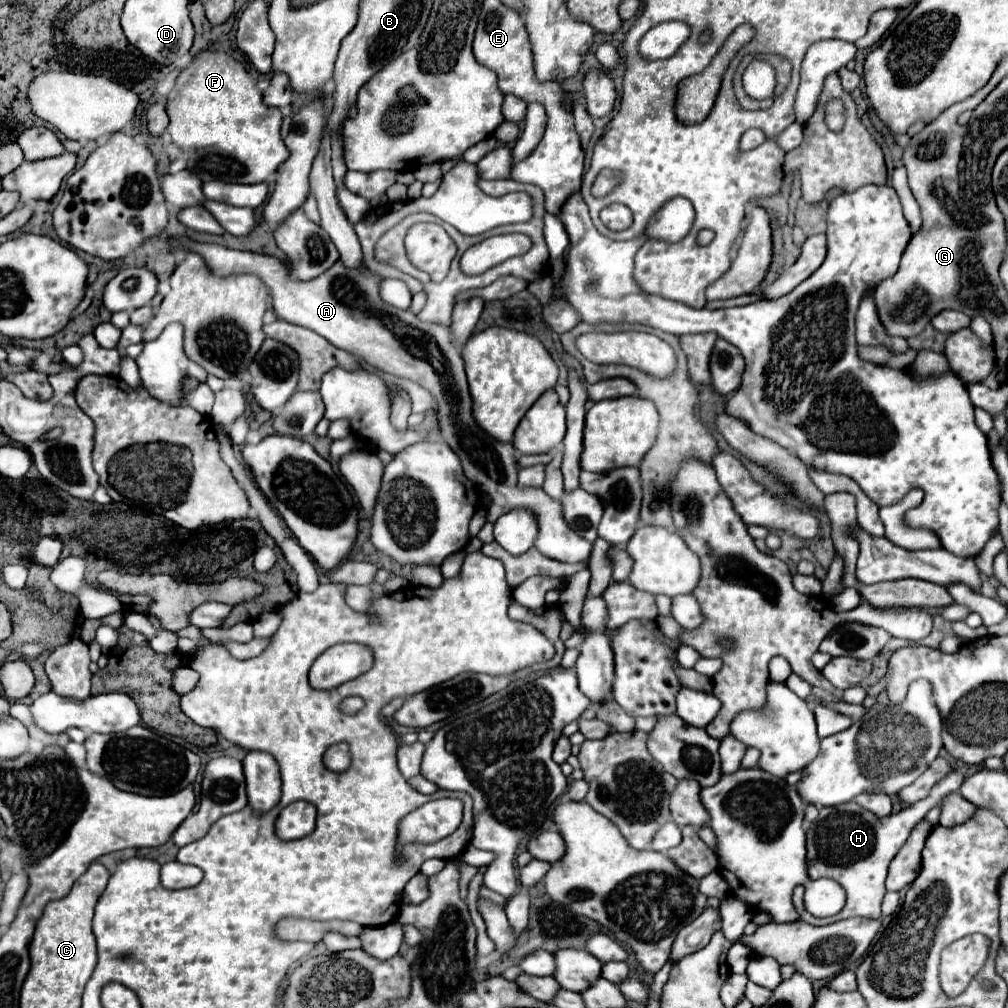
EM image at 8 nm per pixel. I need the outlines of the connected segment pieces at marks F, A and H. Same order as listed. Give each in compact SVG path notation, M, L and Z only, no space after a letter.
M203 51L195 57L195 61L181 71L177 85L167 97L167 113L169 113L169 135L175 145L179 145L187 155L187 167L201 177L201 181L221 179L229 183L265 183L277 167L289 157L289 149L281 139L281 121L283 113L277 107L267 107L263 103L263 93L255 85L253 77L245 71L243 65L233 61L231 55Z
M183 237L173 239L171 245L185 245L187 249L197 251L217 275L253 273L261 277L273 293L273 307L279 319L299 327L309 327L325 337L331 345L365 359L369 365L385 373L411 379L431 391L437 403L441 439L459 455L465 477L469 477L469 481L473 481L491 497L491 503L487 507L487 521L495 523L497 517L515 507L533 509L539 521L539 537L535 541L535 547L543 555L565 563L589 563L593 545L583 537L577 537L577 533L573 533L569 525L565 525L565 519L561 517L561 501L553 501L543 489L519 489L513 445L499 443L477 429L471 417L471 397L463 371L463 359L449 341L449 329L445 329L445 325L417 321L415 313L401 311L385 303L379 295L379 287L385 277L369 271L365 263L355 269L345 267L343 263L335 263L333 269L325 271L313 281L293 281L285 265L275 257L233 251L221 245L195 243Z
M959 771L947 773L945 779L941 779L929 793L929 797L903 807L899 813L891 813L889 817L873 817L873 813L863 811L855 801L849 801L845 805L835 807L823 807L819 809L817 821L807 829L807 861L809 861L809 877L829 877L837 881L845 893L847 903L845 907L827 919L811 917L803 907L803 887L797 885L793 891L793 905L799 913L799 919L809 925L827 925L849 917L881 917L881 901L885 895L885 877L887 867L891 859L899 853L899 849L907 843L911 831L917 827L917 823L927 815L929 809L933 809L945 795L957 791L963 783L963 775Z

